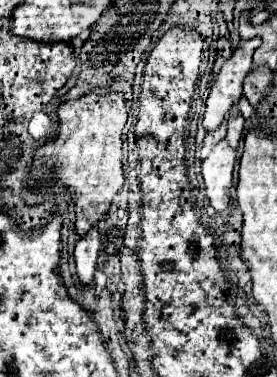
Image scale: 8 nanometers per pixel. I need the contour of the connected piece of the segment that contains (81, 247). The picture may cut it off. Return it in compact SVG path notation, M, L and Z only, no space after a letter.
M92 228L84 238L80 238L76 242L74 262L76 262L76 274L78 274L82 286L92 284L92 280L94 280L98 250L100 250L100 234L96 228Z

